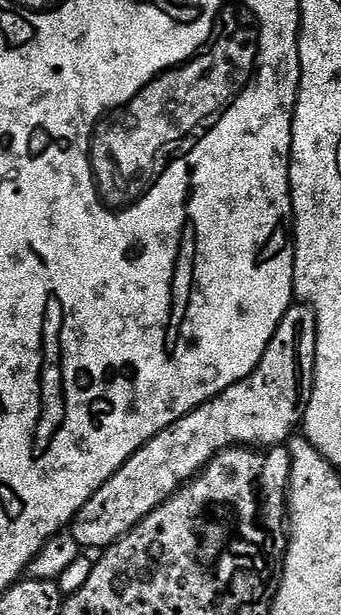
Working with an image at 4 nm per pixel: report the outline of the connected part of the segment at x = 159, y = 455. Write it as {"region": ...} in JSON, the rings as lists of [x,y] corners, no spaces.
{"region":[[[305,302],[291,304],[284,318],[278,324],[272,342],[268,342],[268,350],[264,350],[264,358],[260,358],[258,368],[248,374],[240,382],[228,386],[219,396],[213,396],[196,410],[192,410],[184,418],[180,418],[170,428],[165,428],[156,438],[152,438],[76,514],[76,518],[69,526],[69,533],[76,538],[79,549],[98,548],[105,550],[115,544],[122,536],[127,536],[145,516],[152,514],[169,496],[175,496],[179,488],[190,483],[203,468],[209,464],[213,456],[217,456],[226,448],[235,446],[282,446],[295,435],[304,410],[310,401],[314,389],[314,363],[316,362],[316,314],[314,309]]]}

